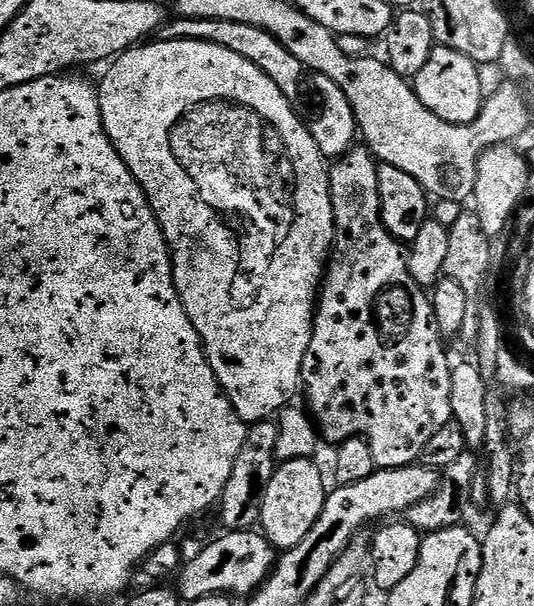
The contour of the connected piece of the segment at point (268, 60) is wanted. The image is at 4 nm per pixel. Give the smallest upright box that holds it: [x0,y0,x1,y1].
[158,18,358,161]

